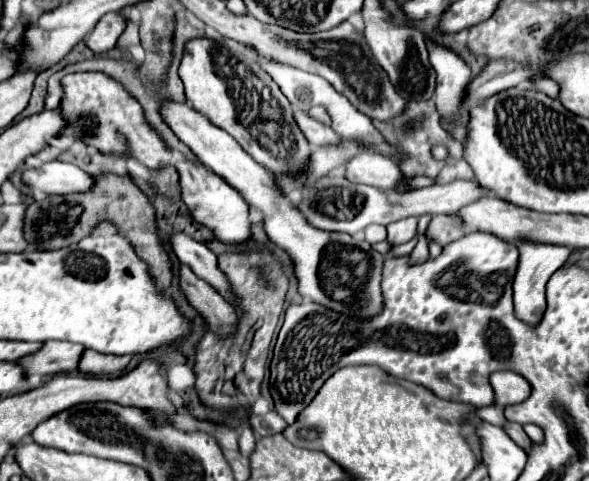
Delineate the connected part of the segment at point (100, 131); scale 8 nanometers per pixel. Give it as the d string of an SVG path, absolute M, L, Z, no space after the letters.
M78 72L62 78L64 100L62 112L68 120L64 134L80 138L88 146L100 148L104 154L128 154L148 168L160 168L172 162L172 150L164 146L160 136L146 124L142 106L122 88L120 82L102 72Z

